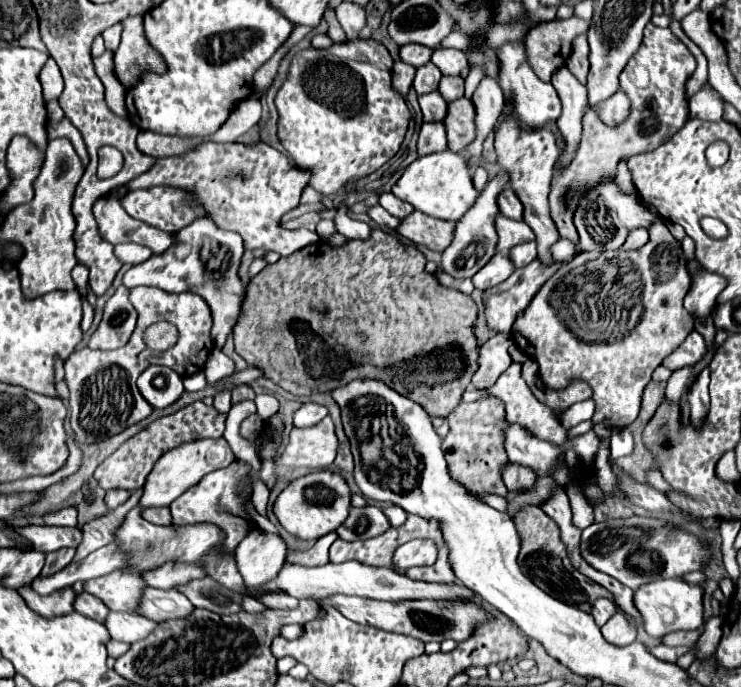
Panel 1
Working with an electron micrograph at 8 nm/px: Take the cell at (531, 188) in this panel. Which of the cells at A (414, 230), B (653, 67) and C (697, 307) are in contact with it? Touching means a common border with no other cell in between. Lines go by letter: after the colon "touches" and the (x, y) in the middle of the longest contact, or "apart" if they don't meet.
A: apart
B: touches (548, 204)
C: apart

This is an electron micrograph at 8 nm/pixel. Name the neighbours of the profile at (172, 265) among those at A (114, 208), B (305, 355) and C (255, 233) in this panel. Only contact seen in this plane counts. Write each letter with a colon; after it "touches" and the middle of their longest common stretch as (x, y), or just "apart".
A: touches (169, 247)
B: touches (240, 310)
C: touches (227, 230)

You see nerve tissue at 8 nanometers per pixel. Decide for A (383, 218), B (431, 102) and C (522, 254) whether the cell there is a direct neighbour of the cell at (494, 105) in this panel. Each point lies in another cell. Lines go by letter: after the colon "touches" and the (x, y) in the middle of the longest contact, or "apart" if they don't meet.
A: apart
B: apart
C: apart

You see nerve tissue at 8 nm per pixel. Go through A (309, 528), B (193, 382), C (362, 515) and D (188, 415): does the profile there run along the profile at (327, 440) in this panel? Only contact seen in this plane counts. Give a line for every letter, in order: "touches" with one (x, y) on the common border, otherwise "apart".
A: touches (321, 469)
B: apart
C: apart
D: apart

